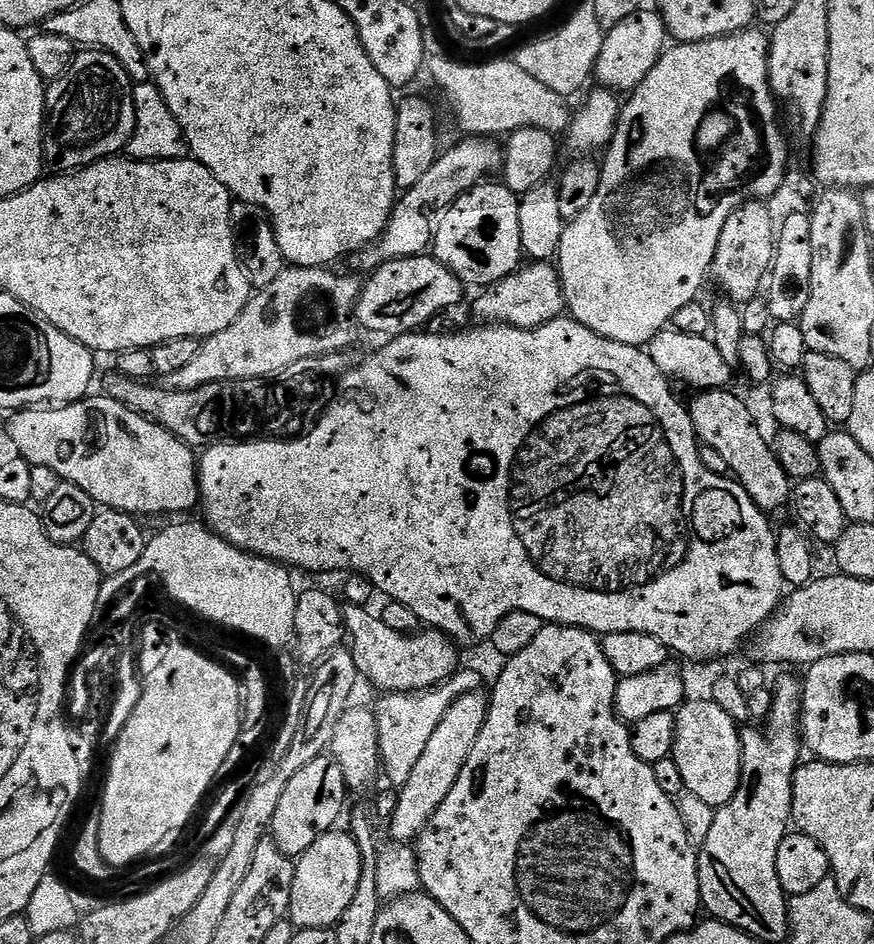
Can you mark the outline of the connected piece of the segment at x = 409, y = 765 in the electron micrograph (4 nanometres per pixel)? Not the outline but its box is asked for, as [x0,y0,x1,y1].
[375,668,483,787]

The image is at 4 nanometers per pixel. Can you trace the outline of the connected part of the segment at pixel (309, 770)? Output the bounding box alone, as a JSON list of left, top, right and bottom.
[270,755,350,858]

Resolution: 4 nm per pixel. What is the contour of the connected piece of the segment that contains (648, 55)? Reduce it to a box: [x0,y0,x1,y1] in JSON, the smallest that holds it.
[594,10,668,94]

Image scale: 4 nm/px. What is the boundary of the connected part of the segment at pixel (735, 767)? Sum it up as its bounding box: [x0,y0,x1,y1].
[670,698,740,809]

